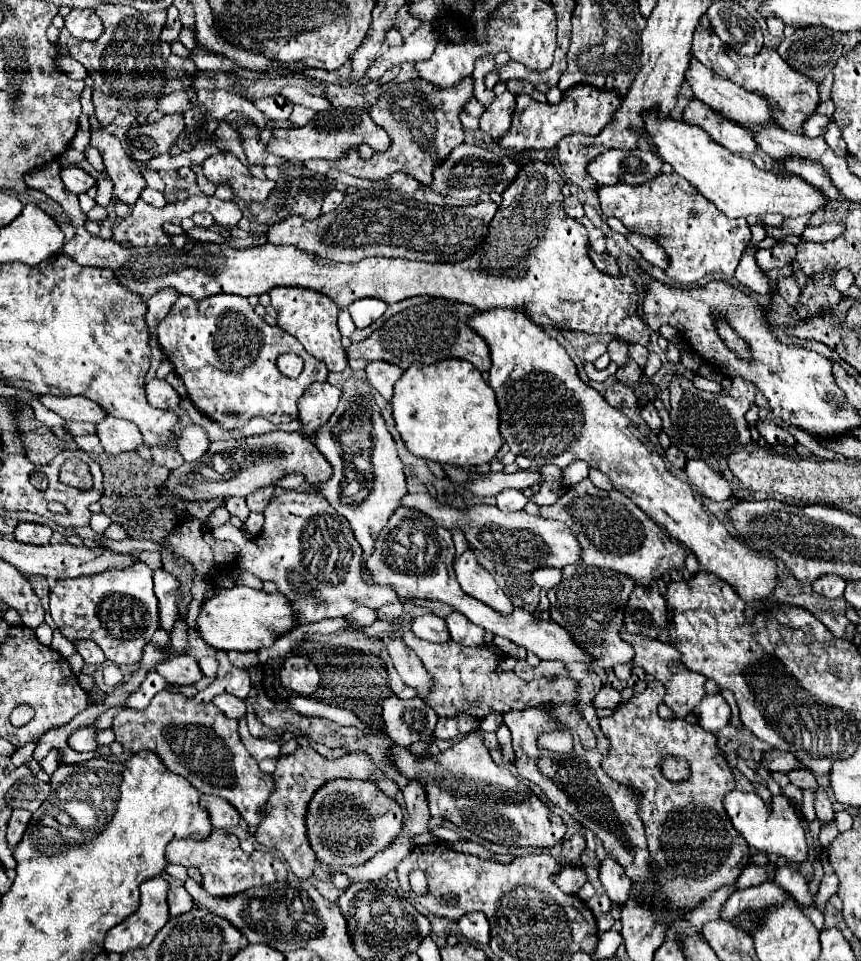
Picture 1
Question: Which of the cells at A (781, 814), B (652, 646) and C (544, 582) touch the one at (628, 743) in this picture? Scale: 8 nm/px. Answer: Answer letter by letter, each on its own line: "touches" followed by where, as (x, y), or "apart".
A: touches (731, 822)
B: touches (664, 686)
C: apart

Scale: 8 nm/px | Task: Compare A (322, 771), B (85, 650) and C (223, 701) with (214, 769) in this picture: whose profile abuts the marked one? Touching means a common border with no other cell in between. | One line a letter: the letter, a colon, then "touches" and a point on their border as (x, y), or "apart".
A: touches (267, 800)
B: apart
C: touches (223, 712)

